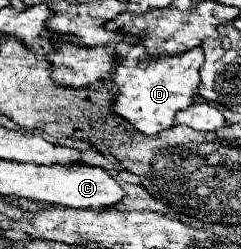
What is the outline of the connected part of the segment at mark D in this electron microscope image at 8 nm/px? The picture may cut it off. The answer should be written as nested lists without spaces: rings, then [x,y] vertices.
[[[140,39],[130,49],[128,57],[122,59],[114,71],[114,83],[118,91],[112,109],[120,117],[130,121],[144,135],[154,135],[172,127],[176,113],[180,109],[186,109],[198,99],[198,83],[200,83],[198,71],[202,63],[204,63],[204,49],[200,47],[184,51],[180,55],[150,57],[144,39]]]

